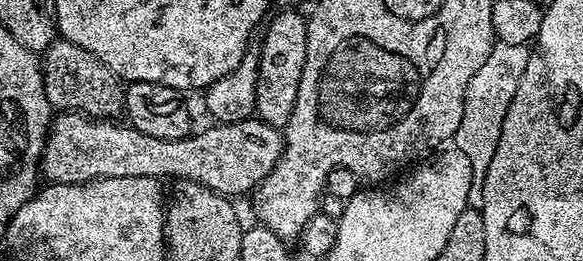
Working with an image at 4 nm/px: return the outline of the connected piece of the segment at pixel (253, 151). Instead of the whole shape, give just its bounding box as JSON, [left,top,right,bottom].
[42,112,284,196]

